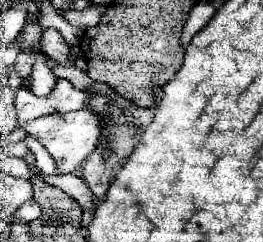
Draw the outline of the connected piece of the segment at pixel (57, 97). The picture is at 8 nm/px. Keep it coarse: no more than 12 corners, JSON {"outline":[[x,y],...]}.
{"outline":[[58,80],[50,98],[40,104],[22,102],[16,96],[18,122],[36,116],[86,108],[88,94],[74,90],[68,80]]}

